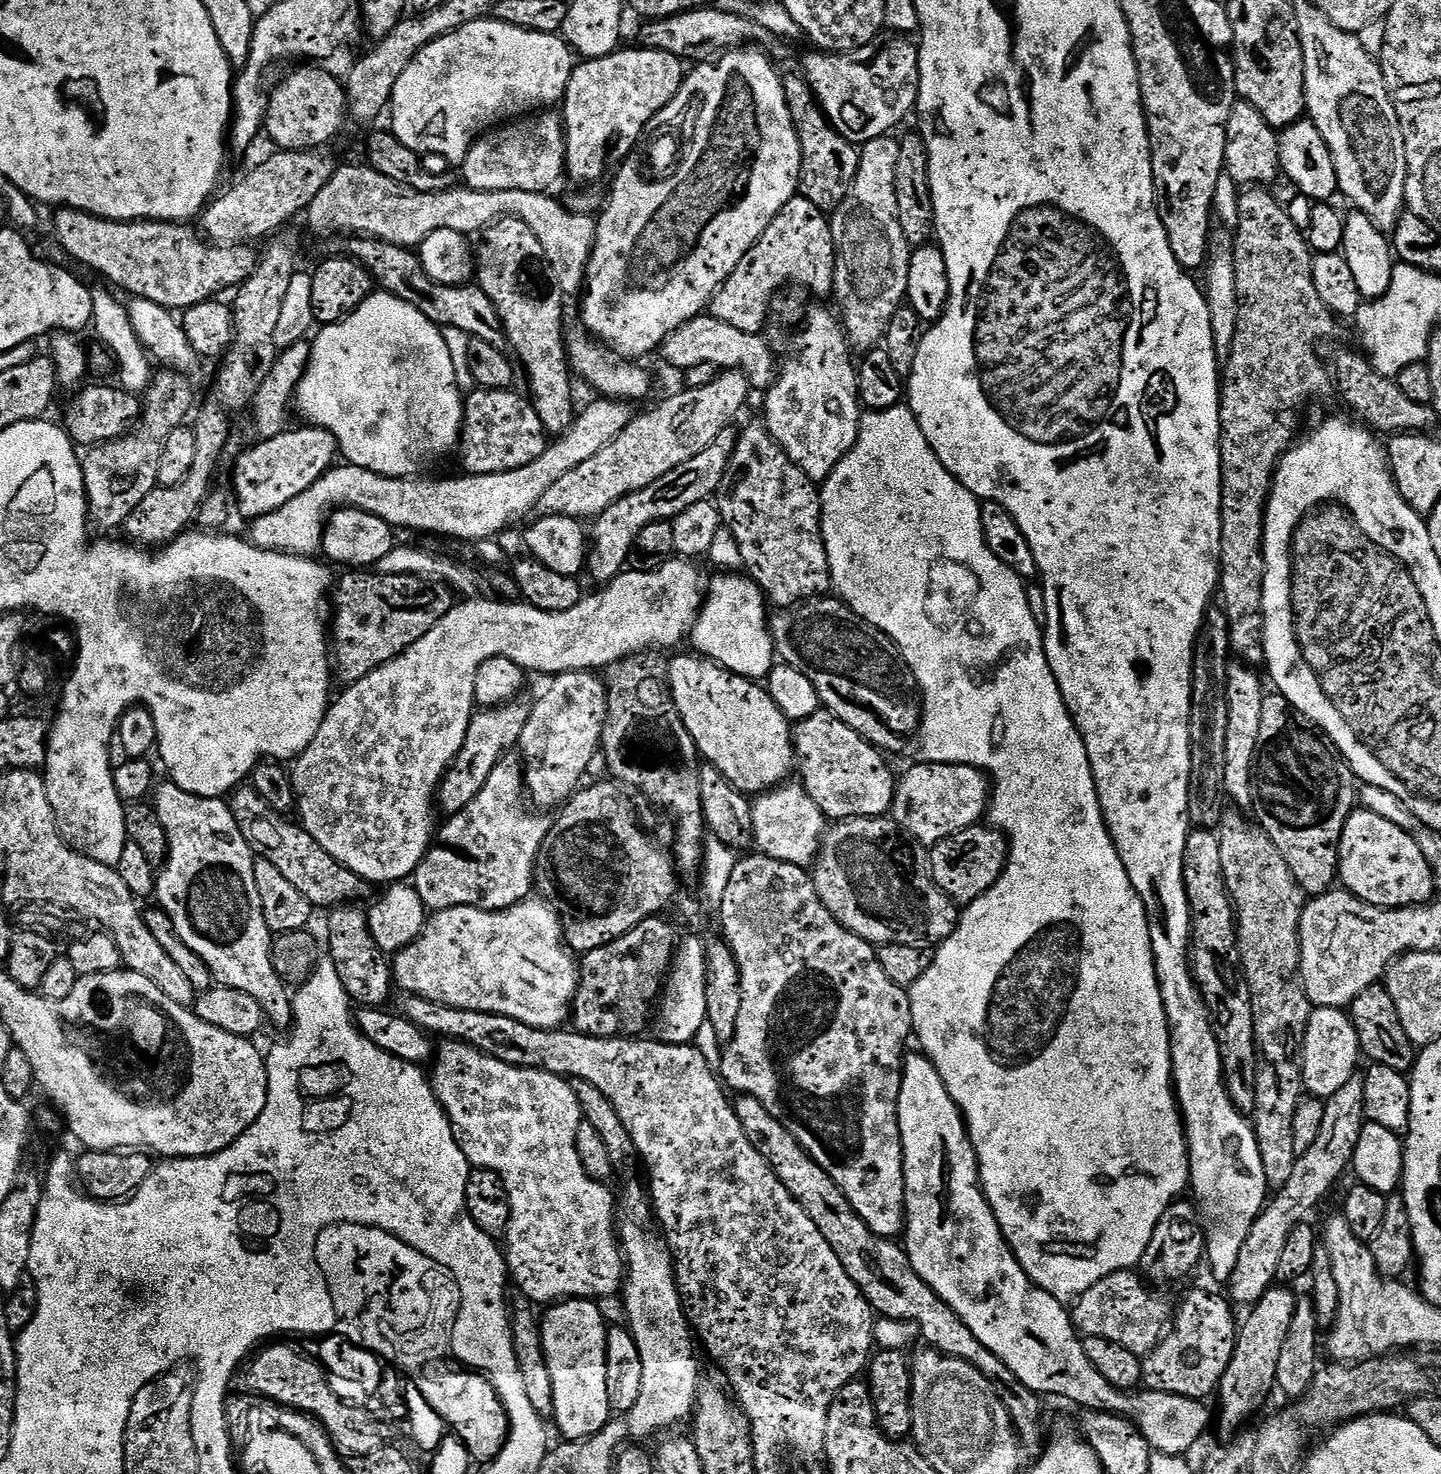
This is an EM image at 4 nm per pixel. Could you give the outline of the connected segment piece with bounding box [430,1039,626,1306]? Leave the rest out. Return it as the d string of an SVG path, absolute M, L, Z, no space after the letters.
M461 1040L443 1041L440 1048L434 1052L434 1063L430 1068L430 1083L444 1107L444 1112L448 1115L448 1120L456 1129L456 1141L466 1154L469 1165L473 1169L485 1168L502 1178L506 1186L506 1194L510 1194L510 1226L506 1243L502 1251L508 1266L508 1274L513 1285L520 1287L519 1293L524 1295L527 1300L532 1301L533 1305L551 1306L562 1300L594 1300L603 1301L603 1296L612 1296L621 1291L626 1279L626 1261L622 1241L618 1235L618 1223L616 1224L616 1200L612 1197L612 1192L608 1189L609 1185L602 1180L595 1180L586 1172L582 1164L582 1158L578 1156L578 1130L582 1123L582 1113L580 1103L576 1097L571 1083L563 1076L555 1076L541 1068L523 1068L514 1066L510 1062L502 1062L482 1050L478 1050L469 1044L463 1044Z

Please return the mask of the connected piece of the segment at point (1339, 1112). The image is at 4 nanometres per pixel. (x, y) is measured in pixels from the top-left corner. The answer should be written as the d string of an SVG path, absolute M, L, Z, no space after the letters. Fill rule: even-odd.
M1357 1074L1338 1090L1338 1094L1327 1097L1324 1109L1326 1118L1322 1122L1322 1131L1318 1134L1314 1146L1306 1150L1306 1154L1298 1157L1294 1166L1294 1174L1290 1174L1290 1182L1279 1189L1269 1199L1260 1217L1252 1224L1250 1234L1238 1254L1238 1266L1234 1266L1234 1274L1229 1278L1226 1292L1237 1305L1251 1306L1273 1287L1277 1279L1278 1262L1282 1262L1282 1250L1286 1250L1286 1242L1296 1227L1309 1219L1308 1215L1328 1196L1328 1191L1339 1182L1352 1167L1354 1152L1366 1123L1364 1108L1364 1079Z

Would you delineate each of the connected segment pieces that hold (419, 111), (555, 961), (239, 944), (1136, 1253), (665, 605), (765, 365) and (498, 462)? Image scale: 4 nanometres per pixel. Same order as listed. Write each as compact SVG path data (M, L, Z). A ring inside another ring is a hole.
M495 18L470 22L470 26L462 26L457 32L440 36L427 44L414 62L402 70L402 78L398 78L398 86L394 86L392 95L390 130L406 146L410 146L410 150L441 156L456 164L452 166L463 165L475 140L497 121L520 118L533 110L548 110L559 105L568 88L573 67L574 53L559 35L522 30Z
M529 898L506 912L487 912L481 908L471 908L470 906L454 906L441 912L432 912L427 917L424 931L420 933L417 940L400 952L395 953L392 974L399 991L401 988L401 993L410 996L421 996L430 1002L438 1002L462 1010L502 1014L506 1018L526 1022L526 1026L534 1026L535 1028L564 1028L572 1015L572 1006L576 999L578 987L578 964L577 961L574 962L572 959L574 959L574 956L568 945L564 943L564 926L561 924L560 916L555 908L543 898Z
M171 782L161 783L154 796L154 811L168 835L169 852L166 863L159 873L154 893L159 907L172 916L178 936L206 966L210 966L213 977L223 987L242 990L250 998L258 998L269 1025L291 1029L293 997L276 973L272 961L272 941L274 934L268 929L266 914L262 910L262 894L258 894L258 882L254 880L254 866L257 857L242 834L236 816L223 799L214 796L195 796Z
M897 406L880 411L865 411L860 417L860 437L856 439L856 445L842 458L842 462L838 462L838 466L834 466L834 470L828 475L827 480L823 481L820 488L820 521L822 522L826 554L828 555L830 570L832 571L832 586L835 595L843 600L849 608L855 610L863 620L870 622L875 628L882 630L888 635L900 648L900 652L906 658L910 670L916 676L922 693L922 719L920 721L918 748L920 744L921 750L924 751L923 759L930 764L969 764L975 768L981 768L982 771L988 773L991 783L994 785L987 819L990 821L991 827L999 828L1008 838L1008 864L1004 867L1004 873L998 878L996 885L963 909L957 928L945 940L940 941L932 957L932 964L926 970L926 974L922 974L922 978L918 978L918 982L914 982L912 987L907 989L907 993L910 998L915 1039L920 1039L921 1046L925 1048L921 1049L923 1049L928 1059L931 1060L932 1065L938 1070L938 1074L942 1078L950 1098L954 1098L954 1102L960 1107L960 1113L964 1115L964 1122L968 1125L968 1136L972 1140L972 1145L976 1148L976 1160L980 1164L980 1182L984 1189L984 1196L988 1200L989 1206L994 1210L994 1218L998 1222L1002 1234L1008 1240L1012 1253L1018 1258L1022 1270L1027 1274L1033 1285L1046 1290L1051 1296L1055 1296L1061 1302L1068 1302L1068 1299L1071 1301L1073 1298L1083 1296L1084 1293L1090 1290L1090 1286L1094 1286L1102 1278L1106 1278L1115 1272L1135 1269L1139 1265L1140 1259L1144 1256L1146 1246L1150 1246L1150 1238L1154 1234L1162 1214L1171 1204L1181 1199L1189 1187L1188 1138L1174 1091L1172 1047L1170 1046L1170 1034L1168 1033L1168 1019L1166 1018L1166 1010L1164 1009L1162 994L1160 993L1160 980L1156 976L1156 958L1152 953L1148 911L1144 909L1142 898L1134 890L1134 886L1126 874L1126 866L1122 866L1122 858L1118 854L1118 850L1112 841L1112 836L1108 832L1104 815L1100 809L1100 795L1096 792L1092 763L1086 754L1086 746L1082 742L1080 731L1072 723L1072 715L1069 714L1066 702L1058 690L1058 682L1050 670L1050 662L1046 658L1046 650L1044 649L1042 624L1041 621L1040 624L1036 621L1036 616L1032 613L1032 604L1028 601L1027 590L1024 589L1027 588L1025 581L1021 580L1020 575L1014 570L1010 570L1010 566L1003 564L994 554L994 550L990 550L990 546L984 537L984 523L980 517L980 505L981 501L976 499L976 495L970 490L966 490L966 486L962 486L962 482L954 479L950 474L950 470L946 470L946 466L942 466L938 454L934 454L930 442L926 442L926 434L922 434L922 426L918 426L918 418L913 414L911 408L907 406Z
M673 558L654 572L625 570L619 576L615 576L613 580L607 581L601 587L604 588L601 592L596 592L593 596L585 595L578 606L574 606L574 610L566 610L565 612L543 612L527 602L512 604L516 602L505 602L500 598L491 598L492 600L468 598L463 602L453 603L452 609L441 618L438 626L434 626L434 630L430 630L430 634L422 634L422 638L418 638L418 642L414 642L414 646L410 646L398 658L386 662L381 668L375 668L362 679L349 683L348 689L341 694L340 701L337 704L335 701L329 707L314 742L305 752L301 752L296 757L290 768L292 789L296 791L298 816L301 816L299 819L302 821L302 827L312 835L314 842L318 842L318 846L322 846L322 850L326 850L326 854L330 854L330 858L334 858L338 862L342 862L342 866L354 870L354 874L358 874L362 879L367 880L369 885L384 884L383 886L391 886L397 882L407 881L423 864L424 857L433 847L432 835L435 837L438 832L438 824L436 826L438 789L449 769L455 765L456 759L466 742L468 728L472 724L474 709L477 707L476 683L480 677L480 669L491 662L494 657L501 656L510 662L514 662L528 674L532 674L532 672L559 674L562 672L607 670L619 660L624 660L627 656L635 656L637 652L672 648L683 636L685 639L691 633L692 627L696 625L710 585L706 576L704 580L703 574L692 564L695 563L684 558Z
M701 314L674 330L660 345L658 352L664 355L665 362L672 368L685 370L702 363L712 363L717 370L744 372L753 389L767 390L776 382L778 362L776 364L776 356L764 338L759 332L737 330L730 326L730 322L722 322L711 314Z
M485 388L473 390L467 393L464 401L464 426L460 434L458 445L458 456L464 459L463 471L469 476L485 476L486 474L502 474L506 470L518 470L518 466L527 466L529 462L534 462L534 458L539 458L546 451L550 443L548 431L542 426L542 418L538 418L535 406L527 395L519 396L516 390L486 390Z

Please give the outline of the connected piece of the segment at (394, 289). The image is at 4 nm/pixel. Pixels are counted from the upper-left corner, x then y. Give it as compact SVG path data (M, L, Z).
M352 236L349 241L347 255L359 262L383 291L422 310L422 314L426 314L426 318L430 318L437 328L462 330L469 338L477 336L499 348L508 348L508 335L504 333L498 310L494 310L494 302L490 302L490 298L486 298L484 291L475 283L434 282L434 278L426 274L419 255L413 249L403 248L394 242L375 240L372 236Z

